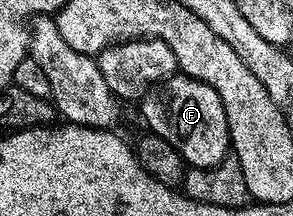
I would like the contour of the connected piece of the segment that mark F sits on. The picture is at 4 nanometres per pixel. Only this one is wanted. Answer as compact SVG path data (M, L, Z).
M183 74L171 76L152 89L138 108L148 123L147 131L161 136L183 158L185 165L194 168L213 168L226 159L230 152L226 110L222 98L210 87Z

